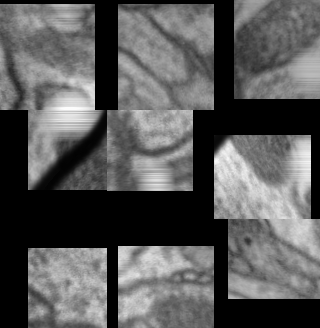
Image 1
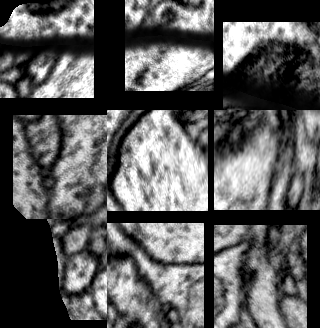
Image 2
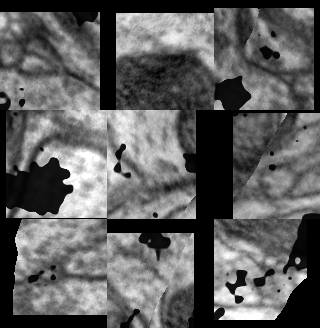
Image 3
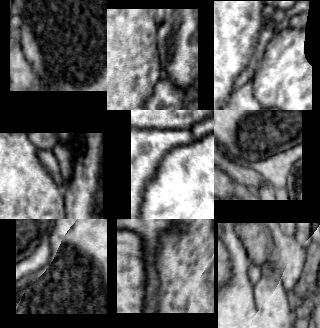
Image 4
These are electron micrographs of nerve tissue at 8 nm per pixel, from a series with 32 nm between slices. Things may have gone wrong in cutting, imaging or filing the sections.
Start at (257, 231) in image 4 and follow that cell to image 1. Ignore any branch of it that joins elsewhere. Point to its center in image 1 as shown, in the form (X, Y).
(300, 263)

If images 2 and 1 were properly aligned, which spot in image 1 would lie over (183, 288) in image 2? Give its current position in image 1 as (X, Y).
(175, 256)

